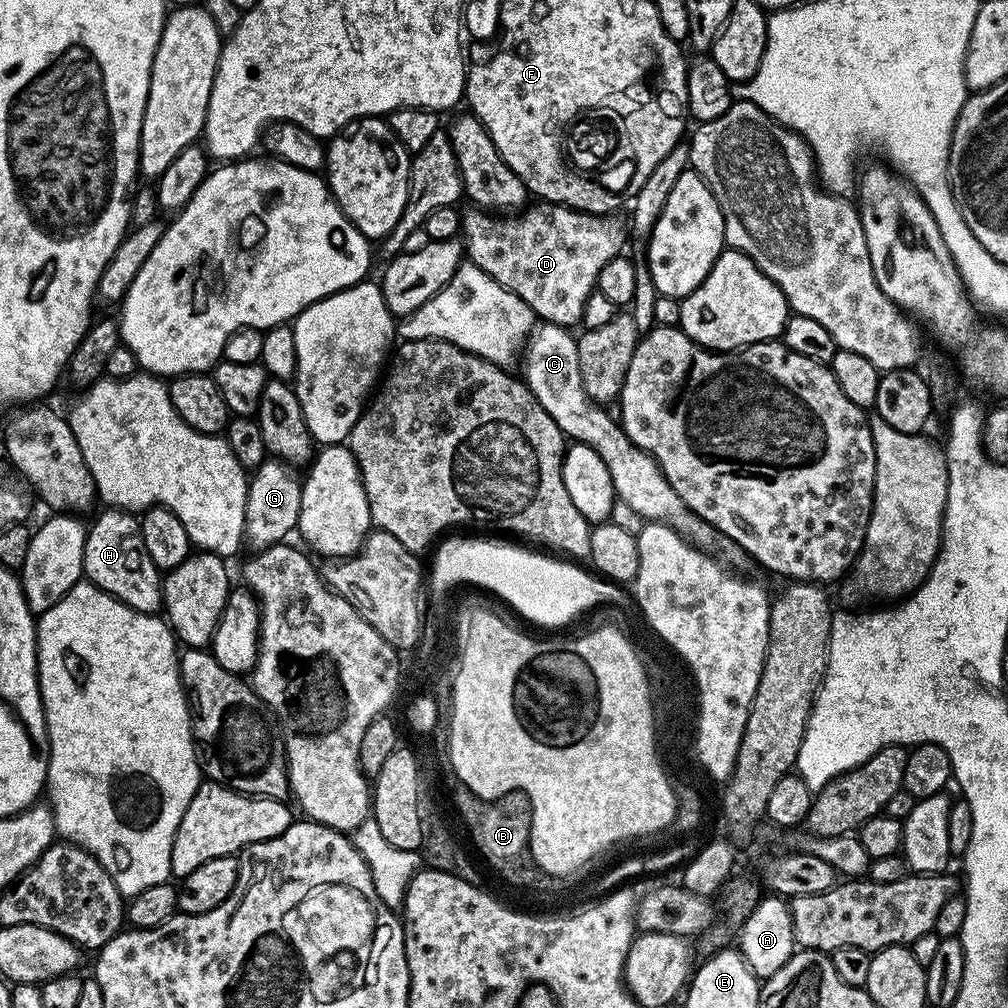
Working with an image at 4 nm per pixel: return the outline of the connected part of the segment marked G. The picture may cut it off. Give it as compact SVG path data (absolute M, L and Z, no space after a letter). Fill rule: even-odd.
M268 458L251 473L248 482L248 493L244 499L244 540L252 550L261 550L275 544L283 544L288 535L297 531L300 522L300 507L302 506L302 480L293 465L285 464L283 460Z

